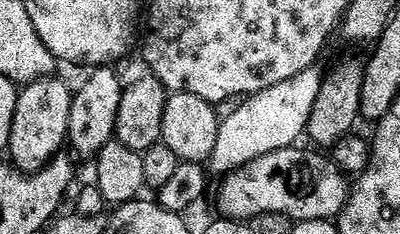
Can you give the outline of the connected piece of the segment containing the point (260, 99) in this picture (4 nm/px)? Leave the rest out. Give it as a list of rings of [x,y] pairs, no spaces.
[[[322,61],[294,71],[289,80],[283,80],[257,94],[246,97],[219,125],[217,144],[209,159],[217,172],[231,174],[244,169],[265,155],[290,149],[307,129],[309,118],[320,96],[325,81]]]

